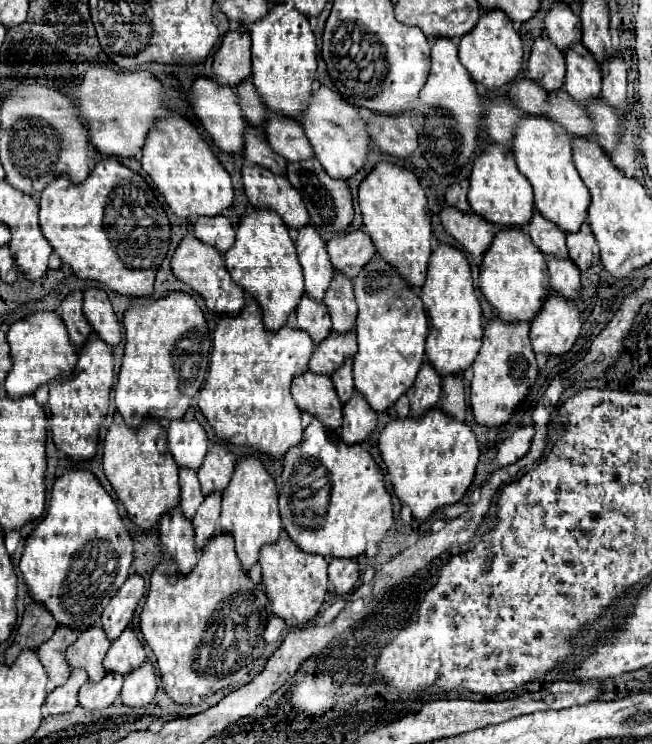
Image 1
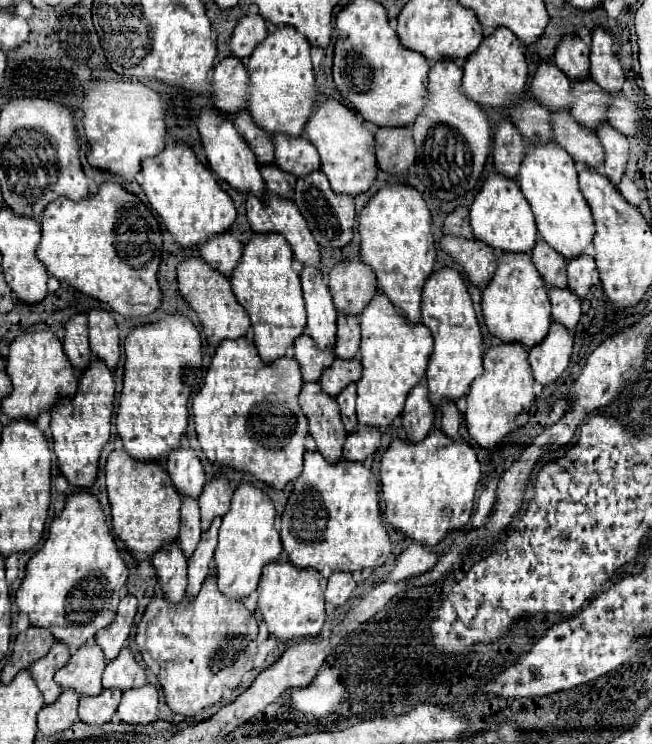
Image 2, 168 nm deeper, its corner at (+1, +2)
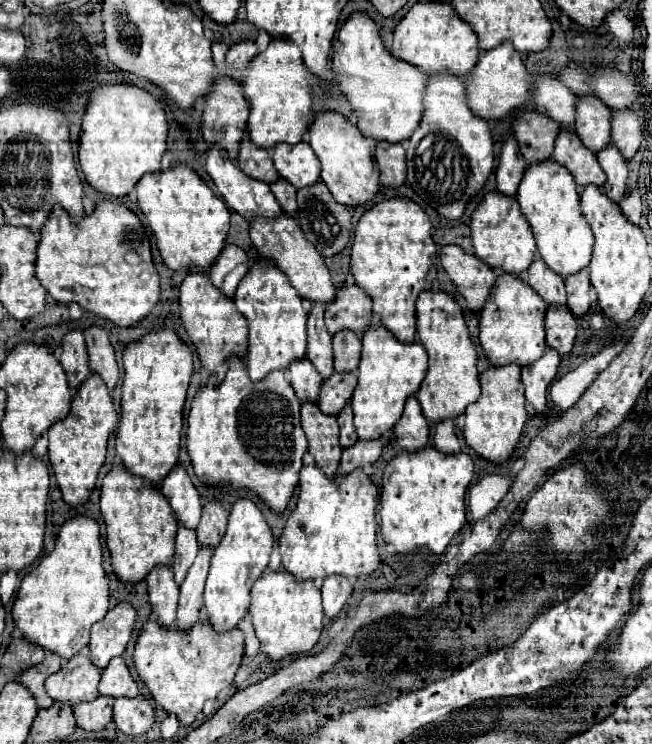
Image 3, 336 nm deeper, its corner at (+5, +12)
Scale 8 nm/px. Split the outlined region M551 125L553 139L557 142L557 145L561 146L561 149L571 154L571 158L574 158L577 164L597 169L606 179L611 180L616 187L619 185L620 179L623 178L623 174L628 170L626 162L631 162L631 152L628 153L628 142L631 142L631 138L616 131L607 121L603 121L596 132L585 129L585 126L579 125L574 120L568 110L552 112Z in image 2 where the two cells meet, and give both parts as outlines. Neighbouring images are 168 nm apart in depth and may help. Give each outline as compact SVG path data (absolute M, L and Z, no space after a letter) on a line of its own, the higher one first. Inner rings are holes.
M568 110L551 113L553 139L580 166L601 169L604 149L597 133L579 125Z
M607 121L600 124L596 133L602 143L605 155L599 172L617 187L623 174L628 170L626 162L631 162L631 152L628 153L628 142L631 142L631 138L616 131Z

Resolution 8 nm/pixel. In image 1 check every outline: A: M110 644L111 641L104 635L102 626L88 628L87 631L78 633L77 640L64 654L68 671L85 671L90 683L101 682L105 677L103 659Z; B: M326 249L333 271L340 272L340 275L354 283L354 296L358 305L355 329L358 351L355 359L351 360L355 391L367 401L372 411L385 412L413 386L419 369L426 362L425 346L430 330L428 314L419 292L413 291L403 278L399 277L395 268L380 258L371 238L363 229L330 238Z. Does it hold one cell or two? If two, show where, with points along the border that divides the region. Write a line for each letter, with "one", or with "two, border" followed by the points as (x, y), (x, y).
A: one
B: two, border (376, 253), (364, 267), (352, 281)

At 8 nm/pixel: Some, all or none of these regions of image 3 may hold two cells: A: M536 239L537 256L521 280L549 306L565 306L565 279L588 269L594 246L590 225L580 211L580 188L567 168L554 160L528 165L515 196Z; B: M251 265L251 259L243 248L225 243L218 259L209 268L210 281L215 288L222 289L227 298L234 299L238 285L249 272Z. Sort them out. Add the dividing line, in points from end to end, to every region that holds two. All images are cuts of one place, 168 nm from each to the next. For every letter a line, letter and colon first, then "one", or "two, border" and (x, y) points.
A: two, border (537, 256), (550, 267), (564, 279)
B: one

